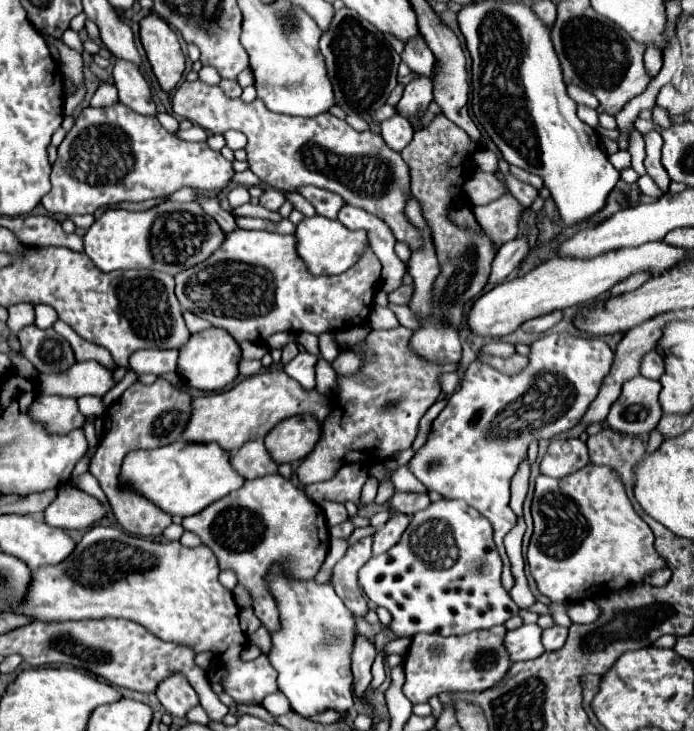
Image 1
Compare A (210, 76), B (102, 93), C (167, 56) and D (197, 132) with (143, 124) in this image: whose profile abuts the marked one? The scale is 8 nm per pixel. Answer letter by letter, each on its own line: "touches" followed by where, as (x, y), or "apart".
A: apart
B: touches (104, 107)
C: apart
D: touches (188, 140)

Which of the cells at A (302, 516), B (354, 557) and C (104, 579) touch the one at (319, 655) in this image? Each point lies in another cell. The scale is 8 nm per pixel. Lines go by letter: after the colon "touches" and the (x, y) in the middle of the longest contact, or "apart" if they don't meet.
A: touches (269, 591)
B: touches (341, 597)
C: touches (275, 671)

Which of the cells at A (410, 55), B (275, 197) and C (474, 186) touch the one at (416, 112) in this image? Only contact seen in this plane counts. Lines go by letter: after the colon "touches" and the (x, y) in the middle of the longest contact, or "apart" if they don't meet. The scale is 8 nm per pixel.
A: touches (423, 75)
B: apart
C: apart

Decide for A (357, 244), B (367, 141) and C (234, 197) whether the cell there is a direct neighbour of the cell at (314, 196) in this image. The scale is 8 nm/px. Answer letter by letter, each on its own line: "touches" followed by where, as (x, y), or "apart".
A: touches (326, 217)
B: touches (324, 189)
C: apart

